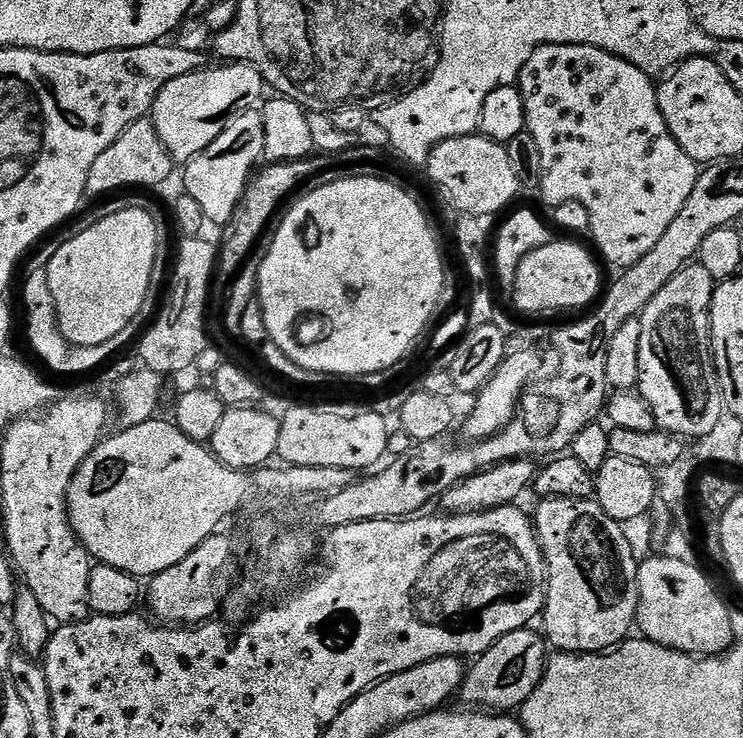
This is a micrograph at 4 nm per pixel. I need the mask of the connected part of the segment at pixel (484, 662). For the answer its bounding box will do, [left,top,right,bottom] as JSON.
[459,627,550,714]

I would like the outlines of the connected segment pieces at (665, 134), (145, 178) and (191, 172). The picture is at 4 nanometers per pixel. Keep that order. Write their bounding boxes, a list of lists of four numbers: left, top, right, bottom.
[[518,44,701,270],[87,118,174,196],[183,110,264,226]]

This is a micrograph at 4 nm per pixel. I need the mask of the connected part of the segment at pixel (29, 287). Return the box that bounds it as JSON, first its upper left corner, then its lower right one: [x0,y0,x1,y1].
[24,267,138,376]

